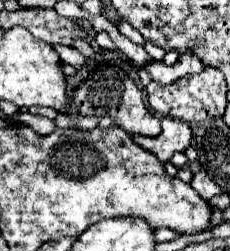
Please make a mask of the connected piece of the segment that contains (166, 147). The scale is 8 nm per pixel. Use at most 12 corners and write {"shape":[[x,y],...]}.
{"shape":[[162,118],[158,136],[132,136],[166,162],[190,146],[186,122]]}

